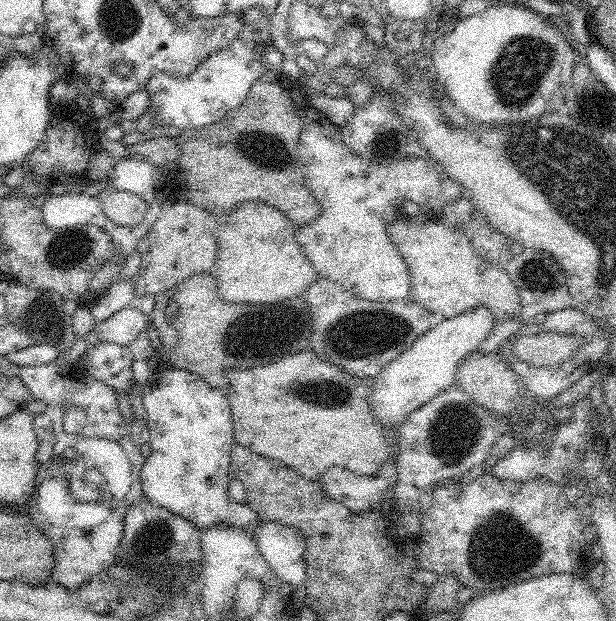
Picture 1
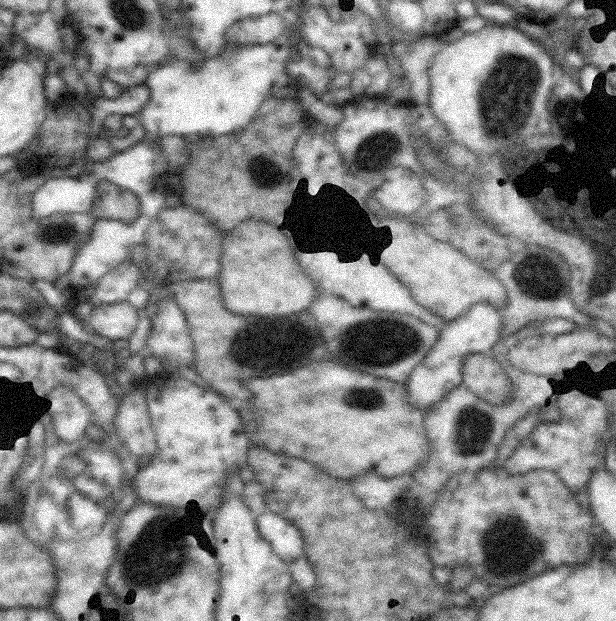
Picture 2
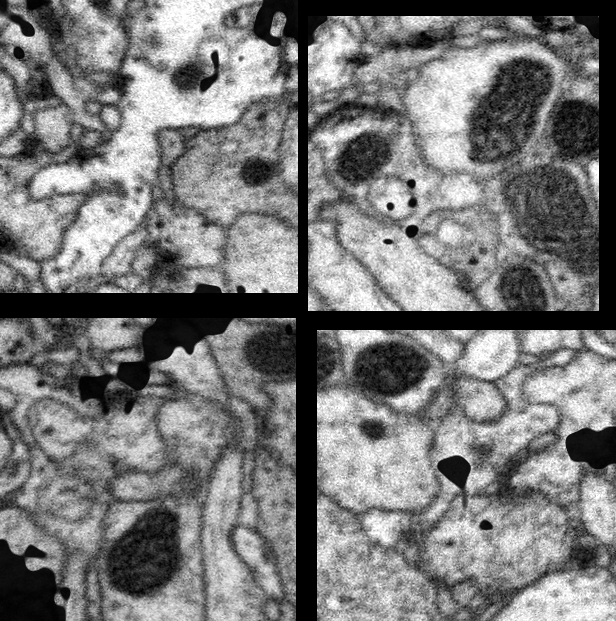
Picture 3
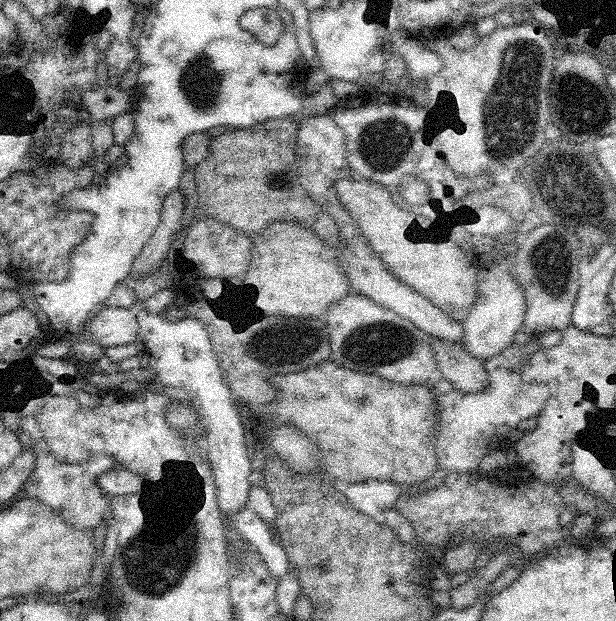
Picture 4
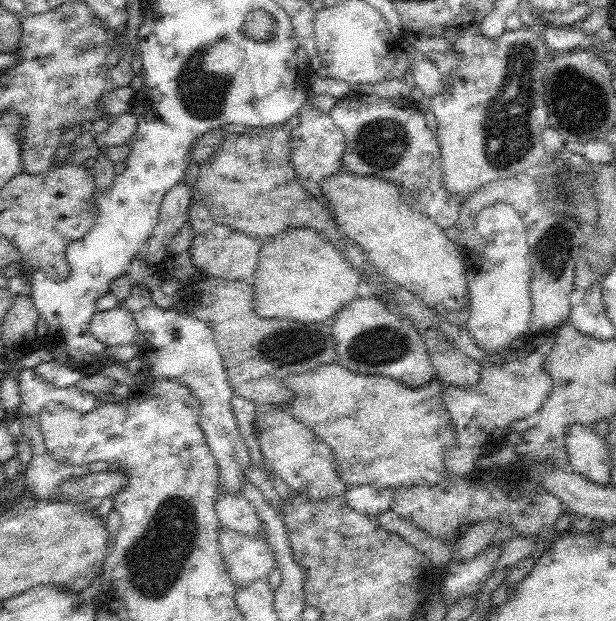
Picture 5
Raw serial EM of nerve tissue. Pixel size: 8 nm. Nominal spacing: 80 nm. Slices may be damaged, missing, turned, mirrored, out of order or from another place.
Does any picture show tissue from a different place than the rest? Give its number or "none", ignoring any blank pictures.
none

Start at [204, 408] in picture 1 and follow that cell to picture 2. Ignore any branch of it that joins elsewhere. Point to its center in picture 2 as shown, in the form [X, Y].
[199, 435]

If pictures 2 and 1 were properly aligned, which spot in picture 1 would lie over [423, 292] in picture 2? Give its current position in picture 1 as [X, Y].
[431, 285]

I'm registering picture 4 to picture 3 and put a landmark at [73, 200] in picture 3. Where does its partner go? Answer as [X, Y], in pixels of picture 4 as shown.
[86, 223]

